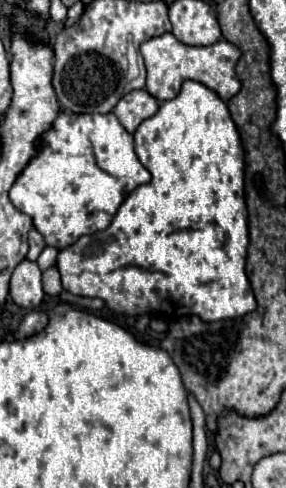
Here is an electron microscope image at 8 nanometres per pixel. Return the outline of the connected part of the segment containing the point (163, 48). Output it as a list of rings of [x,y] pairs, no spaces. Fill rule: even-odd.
[[[163,33],[143,43],[141,55],[147,67],[147,91],[157,101],[167,101],[175,97],[175,93],[179,93],[179,85],[185,79],[193,79],[207,85],[209,89],[219,93],[219,97],[223,99],[231,99],[241,89],[241,83],[235,75],[235,65],[237,65],[237,59],[241,57],[241,51],[225,39],[207,47],[191,47],[191,45],[181,43],[173,33]]]

